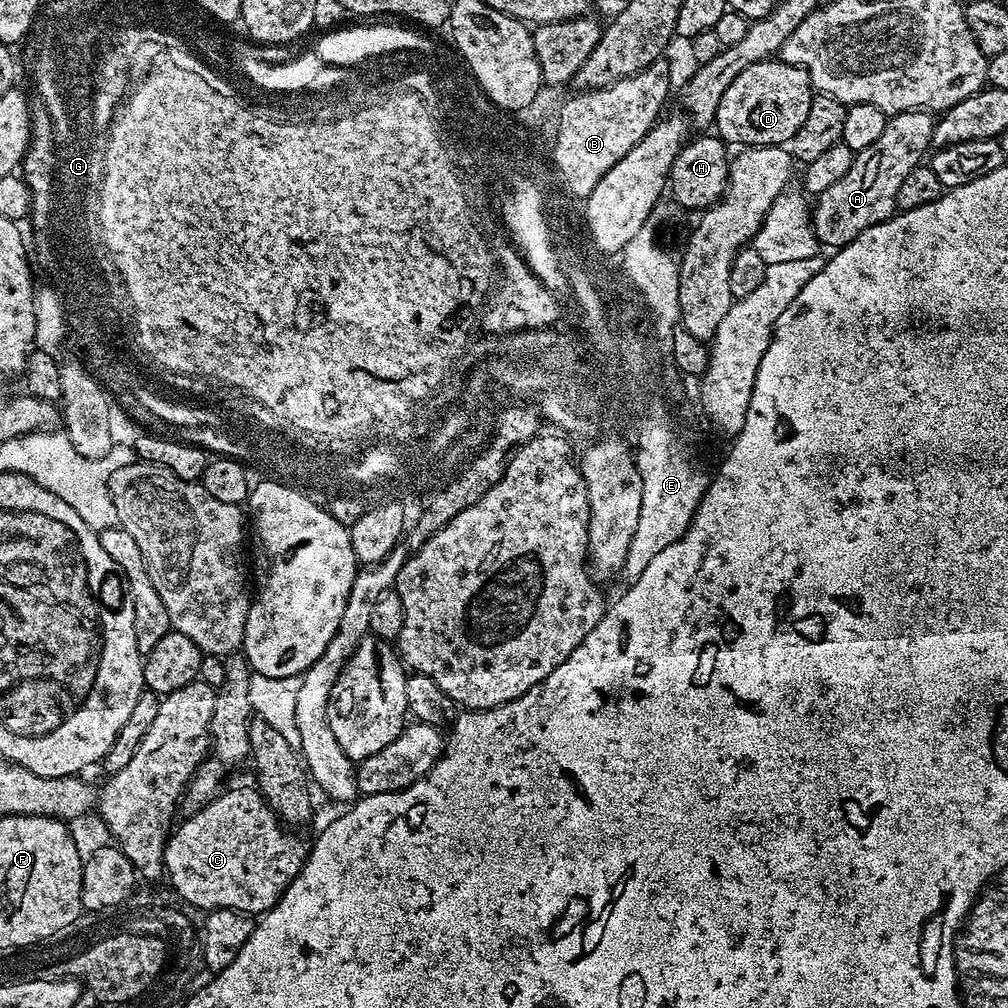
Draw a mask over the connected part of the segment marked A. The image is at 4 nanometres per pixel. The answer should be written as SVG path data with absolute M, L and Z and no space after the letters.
M923 109L893 113L889 117L885 129L882 130L881 137L873 145L866 146L866 149L855 153L848 170L828 185L817 200L814 200L811 209L812 226L815 236L823 247L830 246L831 249L839 250L853 241L862 230L878 225L895 215L899 187L902 186L903 179L910 174L911 170L921 165L924 154L926 156L931 149L934 124L933 115Z

